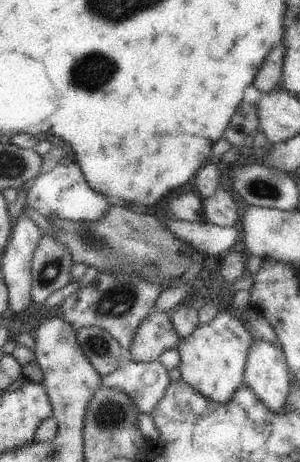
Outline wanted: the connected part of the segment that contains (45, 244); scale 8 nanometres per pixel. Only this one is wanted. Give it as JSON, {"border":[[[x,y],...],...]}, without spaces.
{"border":[[[45,233],[35,246],[31,260],[31,297],[33,303],[42,304],[50,294],[64,288],[70,278],[73,257],[57,239]]]}

